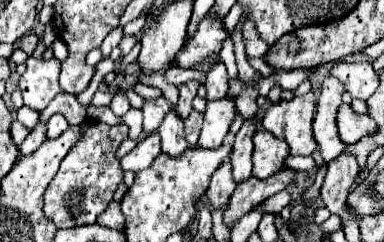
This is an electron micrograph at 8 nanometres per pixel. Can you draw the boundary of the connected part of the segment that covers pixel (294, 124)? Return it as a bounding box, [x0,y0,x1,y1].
[263,94,317,156]

